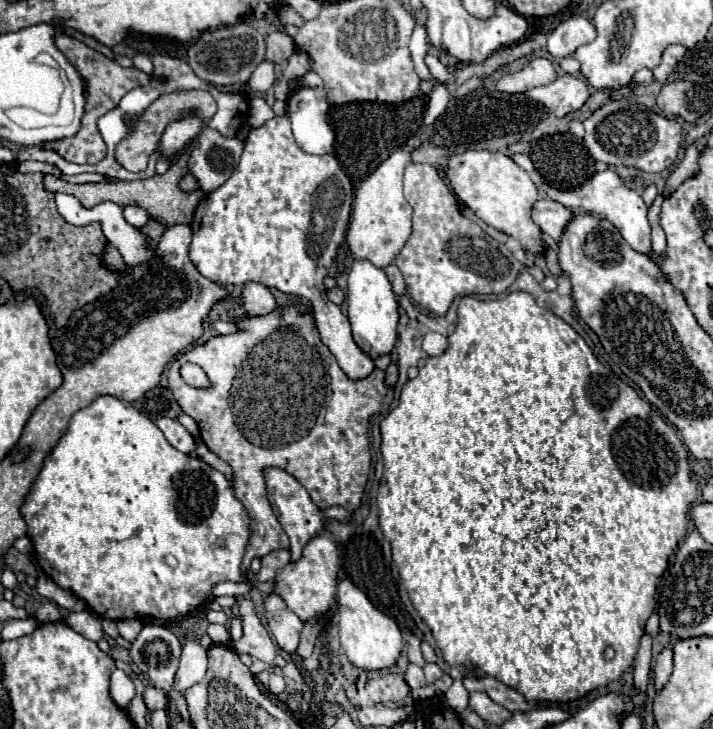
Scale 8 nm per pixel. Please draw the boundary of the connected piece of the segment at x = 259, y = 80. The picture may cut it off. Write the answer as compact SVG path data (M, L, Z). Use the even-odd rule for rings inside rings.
M264 60L256 70L254 70L254 74L250 76L250 80L248 80L248 88L252 90L252 92L266 92L272 84L274 84L274 68L276 68L276 64L272 64L270 60Z

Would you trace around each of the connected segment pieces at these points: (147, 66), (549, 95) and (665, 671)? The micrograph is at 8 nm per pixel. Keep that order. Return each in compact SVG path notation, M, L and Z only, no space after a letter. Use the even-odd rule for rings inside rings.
M138 52L136 56L132 56L132 62L134 62L134 68L138 68L138 70L142 70L142 72L146 72L146 74L152 76L154 66L152 66L148 54L140 54L140 52Z
M570 74L554 80L552 84L532 88L526 94L528 98L544 104L556 118L564 118L566 114L582 108L590 96L588 84Z
M666 646L658 654L658 660L656 660L656 666L654 666L654 676L656 676L656 688L658 690L664 688L670 674L672 674L672 646Z

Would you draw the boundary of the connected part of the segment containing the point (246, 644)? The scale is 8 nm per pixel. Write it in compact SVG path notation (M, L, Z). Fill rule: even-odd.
M243 599L240 604L240 615L244 636L238 642L232 642L242 654L250 654L260 658L266 664L272 664L276 668L286 666L286 660L280 656L278 646L272 642L270 634L266 632L262 621L260 620L254 604L249 599Z

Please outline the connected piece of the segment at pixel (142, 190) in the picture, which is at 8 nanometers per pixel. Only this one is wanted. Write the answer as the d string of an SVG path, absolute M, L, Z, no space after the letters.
M182 154L180 160L176 160L166 174L162 176L152 176L152 178L146 178L146 180L134 180L134 182L120 182L120 180L104 180L104 182L98 182L98 184L68 184L52 174L46 174L44 176L44 186L52 192L66 192L66 194L74 194L76 198L80 198L80 202L88 208L100 204L100 202L116 202L118 206L140 206L148 212L148 216L164 226L174 226L174 224L190 224L192 222L192 216L194 216L194 210L198 206L198 202L204 198L204 192L202 190L196 190L196 192L184 192L178 182L188 174L188 154Z

